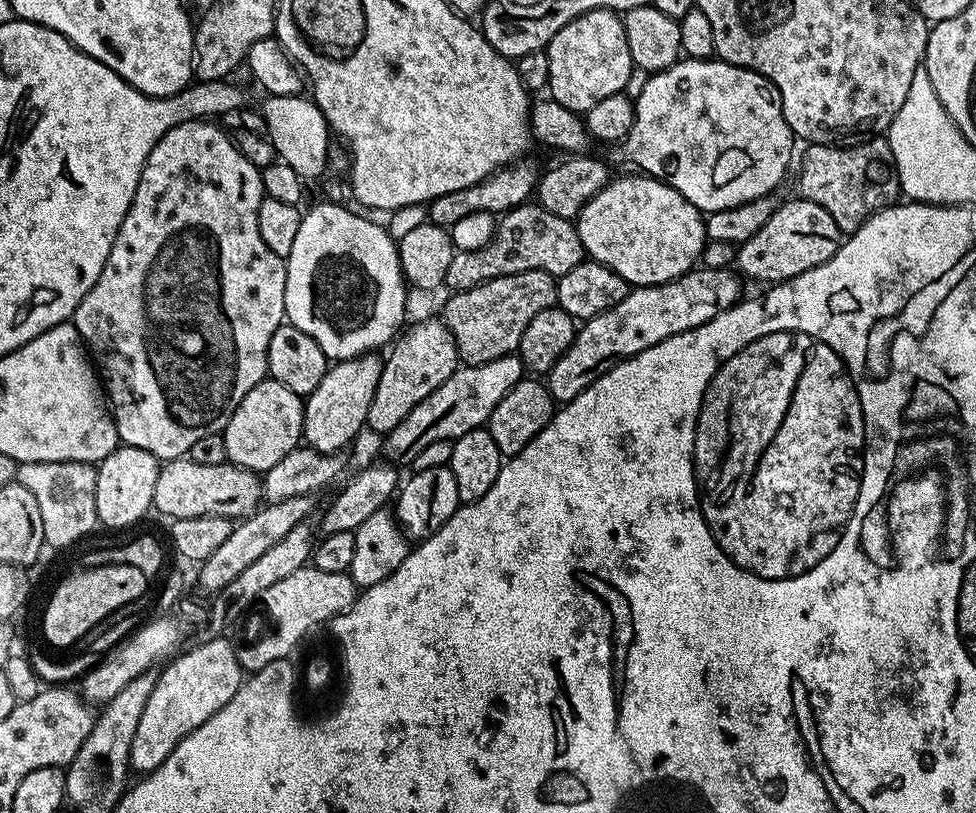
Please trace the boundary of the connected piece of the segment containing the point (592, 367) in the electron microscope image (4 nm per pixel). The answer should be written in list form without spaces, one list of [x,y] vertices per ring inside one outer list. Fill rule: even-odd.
[[[697,266],[665,284],[633,287],[618,306],[610,306],[610,310],[599,312],[577,327],[570,346],[546,373],[548,393],[556,402],[573,400],[583,388],[591,386],[621,360],[628,360],[674,334],[710,322],[727,308],[740,303],[740,283],[741,277],[732,268]]]

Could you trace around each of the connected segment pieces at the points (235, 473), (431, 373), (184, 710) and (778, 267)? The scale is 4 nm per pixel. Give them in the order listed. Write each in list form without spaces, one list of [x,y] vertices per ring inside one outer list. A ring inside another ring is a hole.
[[[181,458],[161,463],[158,482],[154,482],[152,508],[168,516],[169,521],[203,516],[243,518],[262,504],[262,480],[249,468],[225,462],[218,466],[198,466],[198,462]]]
[[[443,319],[420,320],[406,332],[391,345],[392,353],[384,360],[382,378],[378,378],[378,390],[374,390],[374,402],[370,402],[367,427],[379,434],[394,430],[394,426],[398,426],[418,402],[442,386],[442,382],[453,376],[458,367],[456,343]]]
[[[228,638],[205,639],[205,644],[200,644],[189,652],[181,651],[175,659],[168,662],[173,664],[163,665],[164,673],[161,671],[157,675],[154,691],[146,702],[146,710],[142,710],[138,730],[134,730],[134,742],[128,755],[133,773],[147,774],[162,766],[162,762],[166,762],[174,746],[178,746],[178,742],[182,742],[186,734],[202,726],[206,718],[218,714],[218,710],[222,710],[222,706],[226,706],[226,702],[234,698],[242,683],[242,669],[238,648],[224,639]]]
[[[795,199],[788,200],[785,204],[784,201],[777,203],[770,218],[766,218],[766,226],[762,226],[762,230],[758,230],[754,238],[737,247],[734,264],[741,277],[749,276],[752,280],[768,280],[767,282],[789,280],[834,258],[842,243],[838,222],[834,222],[834,218],[830,218],[830,214],[826,214],[826,210],[818,206],[818,202]]]

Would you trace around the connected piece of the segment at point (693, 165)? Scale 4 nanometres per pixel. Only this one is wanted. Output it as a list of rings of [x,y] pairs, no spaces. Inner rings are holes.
[[[684,58],[673,64],[671,68],[651,73],[645,80],[648,81],[641,86],[640,93],[635,93],[634,96],[634,103],[636,105],[634,126],[630,130],[626,141],[628,156],[640,167],[637,169],[643,175],[653,176],[656,180],[663,180],[671,188],[678,190],[678,194],[682,194],[682,198],[689,200],[694,207],[699,208],[705,214],[726,210],[734,206],[742,206],[743,204],[750,203],[752,200],[757,200],[777,191],[775,188],[783,182],[784,175],[788,172],[788,163],[792,160],[794,137],[790,126],[786,122],[786,118],[782,114],[782,102],[780,101],[778,90],[765,76],[749,68],[739,68],[733,64],[727,64],[727,62],[719,58],[710,60],[690,60]]]

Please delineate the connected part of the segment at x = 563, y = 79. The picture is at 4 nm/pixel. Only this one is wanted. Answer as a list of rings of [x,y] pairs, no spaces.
[[[590,10],[582,18],[574,18],[570,26],[562,26],[554,34],[546,51],[550,62],[547,91],[551,99],[572,112],[586,113],[590,106],[602,102],[602,98],[624,92],[634,73],[623,19],[610,10]]]

